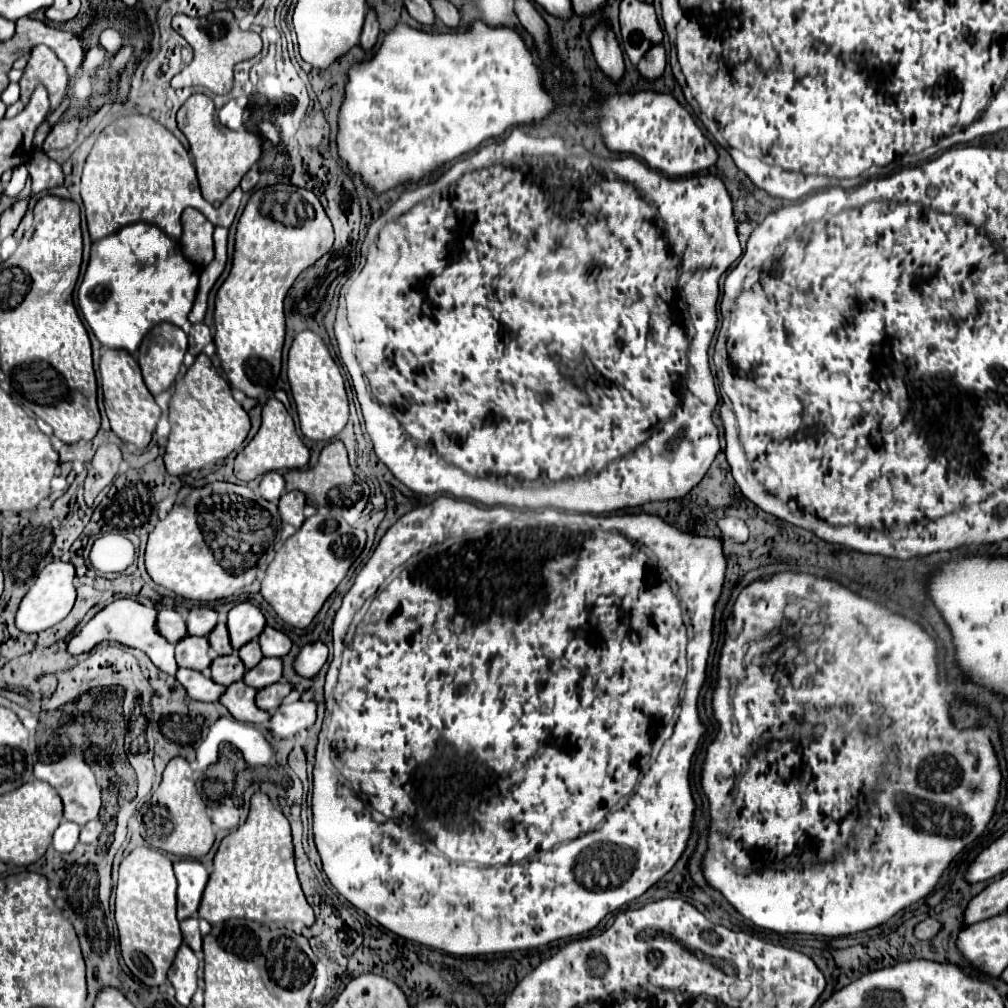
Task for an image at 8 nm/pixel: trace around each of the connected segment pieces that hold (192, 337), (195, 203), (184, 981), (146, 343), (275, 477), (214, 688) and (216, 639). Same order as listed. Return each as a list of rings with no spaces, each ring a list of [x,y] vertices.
[[[193,324],[191,332],[189,332],[189,354],[197,356],[211,340],[213,340],[213,336],[205,324]]]
[[[141,114],[119,118],[99,134],[97,142],[93,144],[91,154],[87,156],[83,176],[81,176],[81,198],[85,202],[85,218],[87,218],[87,226],[89,226],[89,234],[91,234],[93,242],[101,240],[133,222],[149,222],[149,224],[159,226],[169,238],[181,238],[179,216],[187,206],[199,210],[213,226],[229,228],[235,220],[241,196],[243,196],[241,188],[235,188],[231,192],[231,196],[219,206],[219,210],[213,204],[209,204],[207,200],[203,200],[189,152],[181,146],[181,142],[165,126],[161,126],[157,120],[153,120],[149,116],[141,116]]]
[[[183,944],[177,950],[177,956],[169,968],[169,982],[173,984],[175,992],[177,992],[177,1000],[183,1006],[189,1006],[191,996],[197,990],[197,968],[199,968],[199,960],[195,958],[195,954],[191,952],[191,948],[187,944]]]
[[[161,322],[147,332],[139,350],[135,352],[135,358],[141,366],[145,386],[153,396],[173,384],[185,352],[187,334],[175,324]]]
[[[279,472],[265,474],[263,480],[261,480],[261,484],[259,484],[261,496],[265,500],[269,500],[269,502],[277,502],[281,498],[283,490],[285,490],[285,480],[283,480],[283,476]]]
[[[179,668],[175,676],[183,684],[187,694],[199,702],[217,702],[219,696],[225,692],[225,686],[215,684],[211,678],[203,676],[201,672],[195,672],[195,670]]]
[[[219,620],[217,622],[217,628],[213,628],[213,632],[209,632],[209,644],[213,648],[215,654],[223,656],[223,654],[231,654],[233,648],[229,644],[229,634],[227,634],[227,626],[225,626],[225,620]]]

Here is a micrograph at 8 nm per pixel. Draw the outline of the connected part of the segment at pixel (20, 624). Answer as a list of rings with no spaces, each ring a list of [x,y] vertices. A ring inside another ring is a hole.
[[[59,560],[47,564],[17,608],[17,616],[15,616],[17,628],[21,628],[21,632],[43,632],[55,626],[57,622],[61,622],[71,612],[73,602],[75,602],[73,578],[75,578],[73,564],[59,562]]]

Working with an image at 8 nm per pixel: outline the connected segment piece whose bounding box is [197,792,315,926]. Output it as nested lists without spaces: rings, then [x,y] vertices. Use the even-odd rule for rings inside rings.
[[[253,794],[245,824],[221,840],[197,914],[209,924],[229,918],[247,918],[255,922],[301,920],[307,926],[313,924],[313,908],[303,896],[293,864],[289,822],[265,794]]]

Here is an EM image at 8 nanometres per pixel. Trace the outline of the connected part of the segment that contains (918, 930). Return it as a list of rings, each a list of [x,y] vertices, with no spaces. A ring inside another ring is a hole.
[[[927,918],[927,920],[923,920],[923,922],[919,922],[919,924],[915,926],[915,938],[919,938],[919,940],[929,940],[929,938],[933,938],[933,936],[939,932],[939,928],[941,928],[941,924],[939,924],[937,920]]]

